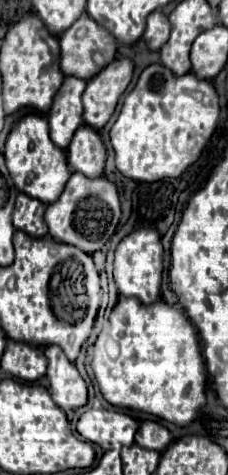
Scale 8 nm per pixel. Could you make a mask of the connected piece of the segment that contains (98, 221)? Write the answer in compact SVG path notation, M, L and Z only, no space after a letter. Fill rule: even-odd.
M73 173L61 197L55 203L47 205L45 209L45 223L49 225L49 235L55 241L79 247L89 255L103 249L103 245L115 233L119 219L121 219L121 205L119 205L117 187L105 177L89 179L81 173Z

